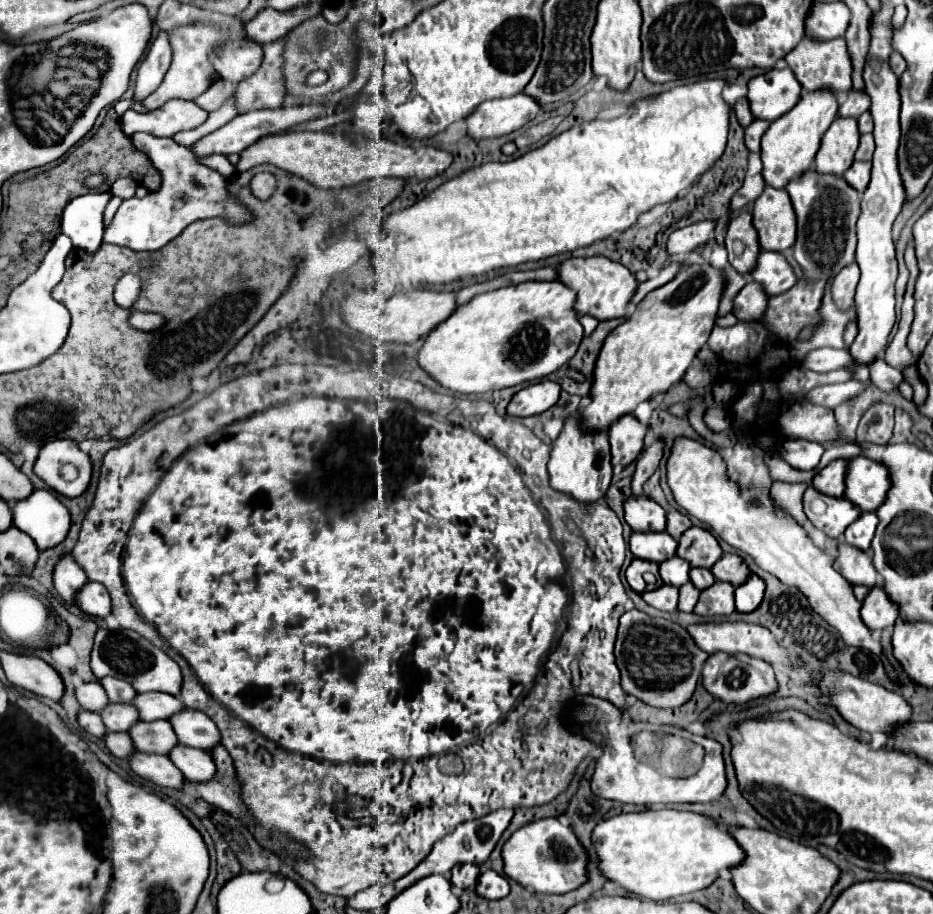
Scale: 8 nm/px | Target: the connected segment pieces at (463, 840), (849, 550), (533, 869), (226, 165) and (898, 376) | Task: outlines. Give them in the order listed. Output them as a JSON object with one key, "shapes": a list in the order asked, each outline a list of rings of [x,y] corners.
{"shapes":[[[[496,810],[496,812],[492,812],[492,814],[484,816],[484,818],[478,818],[478,820],[460,824],[454,832],[450,832],[448,836],[444,836],[442,840],[438,840],[438,842],[434,844],[432,852],[430,852],[410,874],[406,874],[404,878],[396,880],[396,892],[406,890],[406,888],[412,886],[414,882],[418,882],[420,878],[430,876],[430,874],[450,876],[450,870],[452,870],[456,864],[476,864],[476,866],[480,866],[482,862],[488,860],[488,856],[490,856],[490,852],[494,850],[496,842],[500,840],[502,832],[508,828],[512,816],[514,816],[512,810]]],[[[846,542],[838,544],[838,558],[834,566],[854,586],[874,588],[880,584],[878,572],[872,566],[872,558],[866,552],[856,550],[854,546],[848,546]]],[[[542,818],[516,830],[502,848],[504,872],[540,894],[568,894],[588,882],[588,852],[576,834],[556,818]]],[[[212,154],[212,156],[204,158],[204,160],[202,160],[202,164],[210,166],[212,170],[218,170],[220,174],[226,174],[226,176],[230,176],[230,174],[236,170],[236,168],[230,164],[228,156],[224,156],[224,154]]],[[[876,358],[874,362],[870,362],[868,368],[870,368],[870,380],[882,390],[892,390],[902,382],[902,372],[888,366],[884,358]]]]}

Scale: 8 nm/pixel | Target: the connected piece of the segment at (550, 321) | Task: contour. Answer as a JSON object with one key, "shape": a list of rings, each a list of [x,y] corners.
{"shape":[[[560,280],[522,282],[476,296],[428,334],[420,348],[420,366],[442,386],[462,394],[480,394],[544,378],[564,366],[584,338],[574,304],[576,292]]]}

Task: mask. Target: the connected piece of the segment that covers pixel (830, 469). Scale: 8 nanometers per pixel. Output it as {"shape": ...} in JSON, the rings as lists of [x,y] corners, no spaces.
{"shape":[[[836,460],[814,476],[814,488],[826,496],[840,498],[844,496],[844,474],[846,474],[846,460]]]}

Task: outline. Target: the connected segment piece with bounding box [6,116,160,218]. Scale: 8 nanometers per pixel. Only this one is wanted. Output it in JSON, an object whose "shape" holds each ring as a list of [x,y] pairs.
{"shape":[[[106,116],[102,126],[98,128],[98,132],[92,138],[88,138],[84,144],[76,146],[62,164],[58,164],[46,172],[40,172],[32,178],[10,184],[10,202],[8,202],[6,218],[44,218],[44,214],[62,214],[64,206],[72,198],[90,192],[84,188],[84,178],[94,172],[108,174],[108,186],[104,184],[102,190],[106,190],[106,188],[110,190],[112,182],[122,176],[134,176],[134,180],[140,186],[148,188],[150,192],[160,188],[160,172],[152,166],[148,156],[144,152],[140,152],[132,144],[132,140],[122,132],[120,120]]]}

